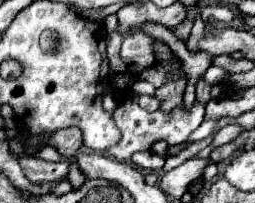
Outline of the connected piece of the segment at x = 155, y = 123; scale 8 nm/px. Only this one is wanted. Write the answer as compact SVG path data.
M126 99L120 109L114 111L114 121L116 125L120 127L122 131L122 139L118 145L114 145L108 153L112 157L116 157L118 161L130 161L130 157L138 151L146 151L150 149L150 145L154 141L160 141L164 139L168 145L178 145L178 143L184 143L188 139L188 135L202 123L204 119L204 105L200 105L198 101L194 102L194 107L192 111L184 111L184 109L176 109L172 113L160 113L160 111L146 111L138 105L138 101L130 101Z

